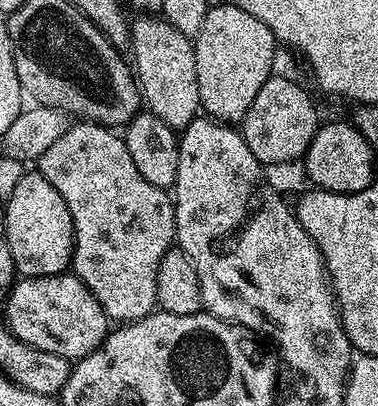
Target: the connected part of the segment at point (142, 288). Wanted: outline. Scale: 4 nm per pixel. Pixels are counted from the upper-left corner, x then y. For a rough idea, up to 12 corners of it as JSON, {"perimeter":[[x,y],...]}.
{"perimeter":[[73,122],[38,170],[66,201],[71,274],[109,320],[156,307],[173,196],[123,138]]}

